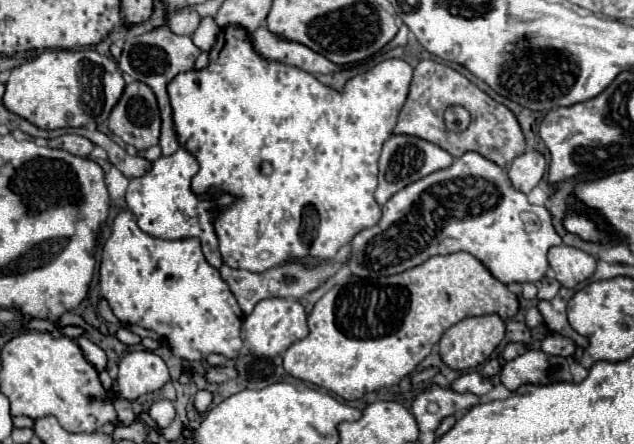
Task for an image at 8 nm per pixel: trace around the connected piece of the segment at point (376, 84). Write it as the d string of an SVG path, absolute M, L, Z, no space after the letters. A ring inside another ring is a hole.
M229 25L225 29L221 29L221 33L217 35L217 43L213 45L213 49L209 51L209 65L201 71L187 71L187 73L179 73L171 83L169 83L169 97L171 97L171 107L173 107L173 121L175 121L175 129L177 129L177 137L183 149L187 149L189 153L195 155L195 159L199 161L199 173L193 177L193 191L199 197L209 195L211 191L217 189L225 189L229 193L233 193L237 197L235 205L231 205L231 209L227 209L225 213L219 213L217 223L215 223L215 231L219 237L219 249L223 255L223 263L229 265L231 269L247 269L251 273L263 273L271 267L281 265L287 259L303 259L303 257L315 257L315 259L333 259L337 255L337 251L347 245L351 241L351 237L367 227L373 227L379 217L381 217L381 207L377 205L373 193L377 189L377 163L379 163L379 155L381 155L381 147L383 143L393 135L393 129L397 125L397 117L401 107L407 101L409 95L409 85L411 85L411 77L413 77L413 67L409 63L405 63L403 59L385 59L381 63L377 63L373 69L351 77L343 91L335 91L327 85L323 85L319 79L315 79L311 73L293 67L293 65L285 65L279 61L267 61L263 59L257 51L253 51L253 45L245 33L243 27L239 25ZM269 161L273 165L273 173L271 175L263 175L261 173L261 163Z

